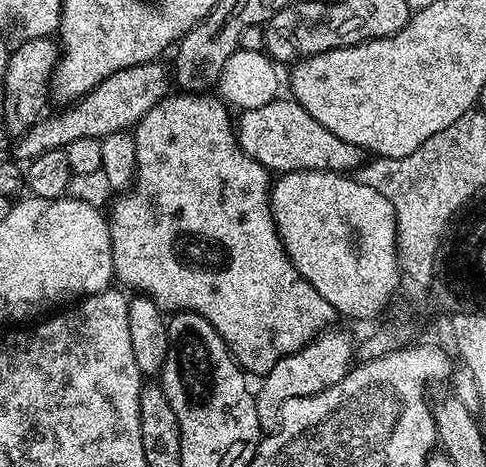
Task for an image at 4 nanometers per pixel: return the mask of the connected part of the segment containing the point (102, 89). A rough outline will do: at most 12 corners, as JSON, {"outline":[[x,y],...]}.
{"outline":[[161,61],[108,76],[21,135],[29,160],[137,126],[171,93]]}

